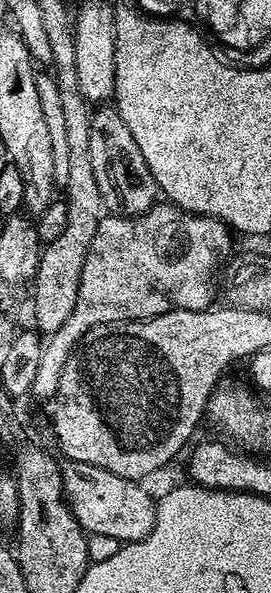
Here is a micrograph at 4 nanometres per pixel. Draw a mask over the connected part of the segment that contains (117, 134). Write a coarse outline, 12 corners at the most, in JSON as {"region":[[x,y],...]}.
{"region":[[114,107],[90,116],[106,208],[149,212],[159,185]]}

